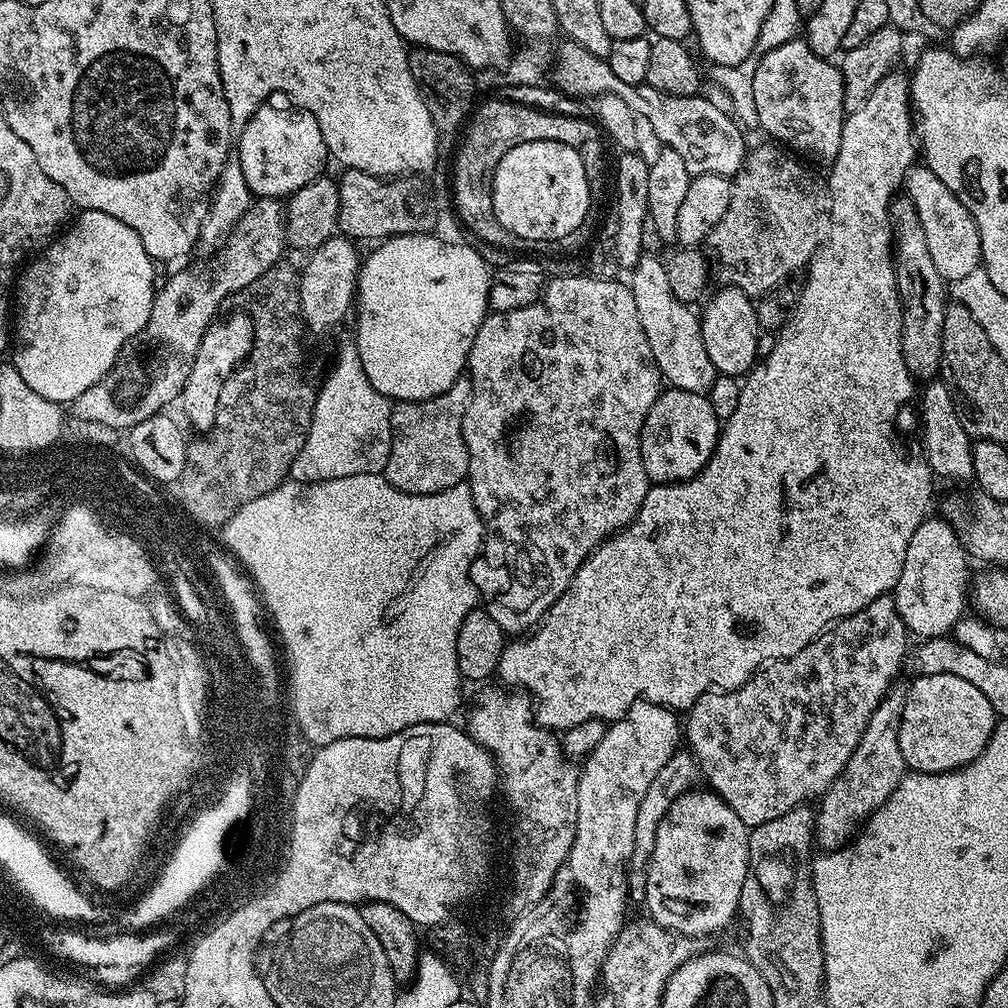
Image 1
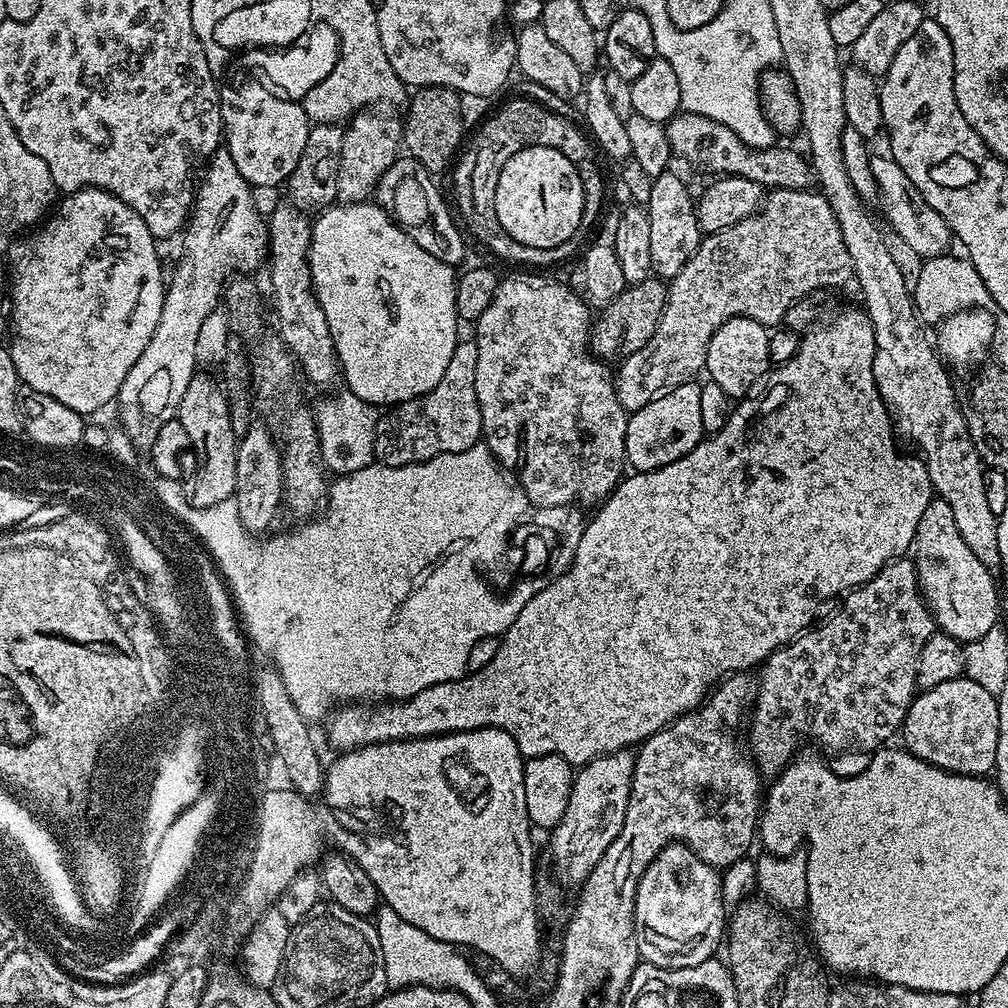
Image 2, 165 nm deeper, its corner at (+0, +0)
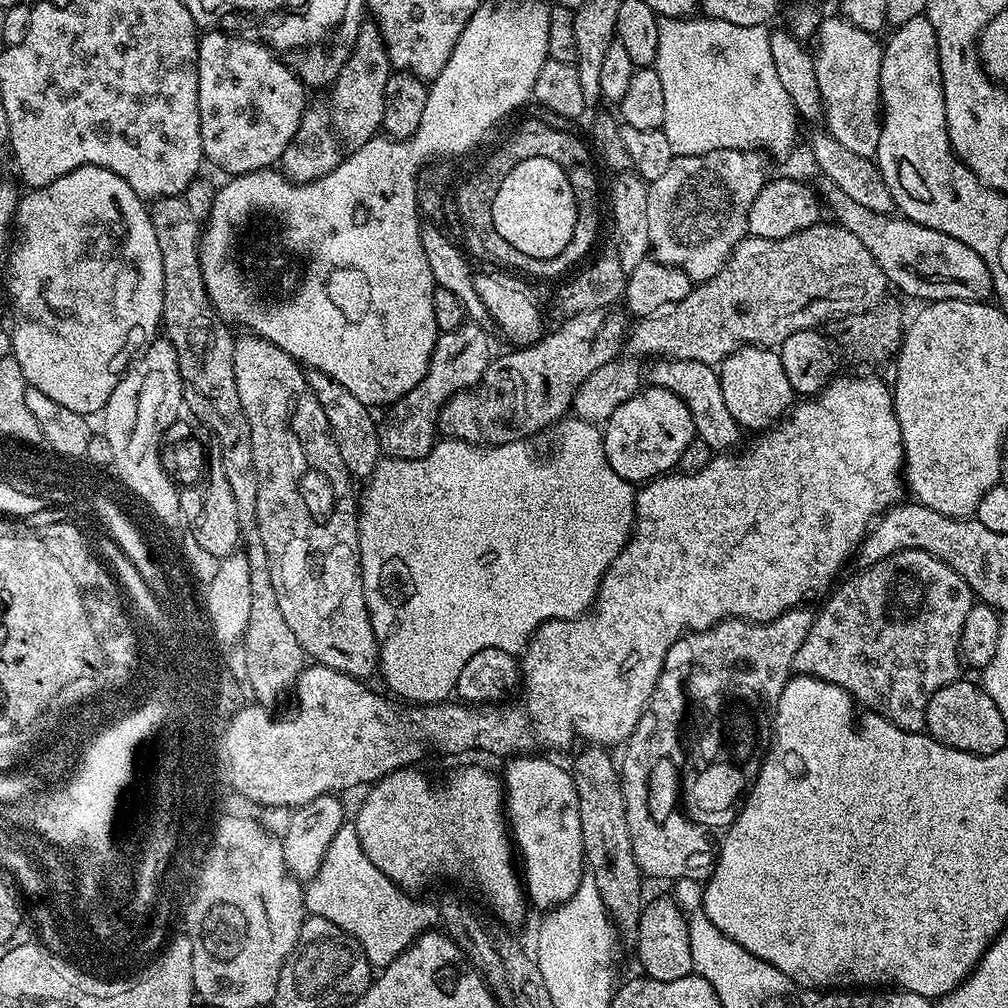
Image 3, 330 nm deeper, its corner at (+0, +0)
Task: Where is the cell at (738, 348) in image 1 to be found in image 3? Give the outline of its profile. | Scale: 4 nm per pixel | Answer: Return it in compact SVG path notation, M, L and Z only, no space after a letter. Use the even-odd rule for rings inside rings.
M748 344L745 348L731 352L718 365L718 371L726 407L730 409L730 414L734 414L741 429L753 428L753 433L759 434L785 419L794 403L790 378L786 378L786 370L782 370L779 351Z

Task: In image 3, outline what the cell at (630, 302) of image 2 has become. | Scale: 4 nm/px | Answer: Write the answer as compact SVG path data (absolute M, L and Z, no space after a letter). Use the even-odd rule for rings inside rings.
M595 308L584 311L561 321L556 330L545 333L535 344L517 347L509 356L497 355L488 364L482 378L473 388L455 392L442 406L438 421L438 432L441 437L454 440L465 440L471 444L512 444L516 440L527 441L528 436L540 432L544 427L555 425L567 415L572 400L582 382L604 366L619 357L627 334L627 313L620 308Z

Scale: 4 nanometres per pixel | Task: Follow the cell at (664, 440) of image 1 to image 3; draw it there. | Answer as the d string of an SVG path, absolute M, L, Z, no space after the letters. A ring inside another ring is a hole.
M648 386L622 402L622 406L604 421L602 431L606 462L614 474L623 480L647 482L671 473L677 467L683 451L695 437L696 427L682 398L670 394L665 388Z

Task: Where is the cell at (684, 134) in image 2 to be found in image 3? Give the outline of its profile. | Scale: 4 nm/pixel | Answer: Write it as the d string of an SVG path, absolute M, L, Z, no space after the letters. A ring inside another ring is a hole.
M820 178L814 187L822 201L823 207L832 211L831 219L840 227L850 230L866 250L870 250L870 258L878 262L882 274L893 289L913 296L919 302L934 300L979 300L987 301L993 295L992 275L970 250L970 246L958 242L958 238L950 238L950 234L942 234L938 230L930 230L921 224L915 224L900 214L875 213L869 207L863 207L840 190L834 182Z

